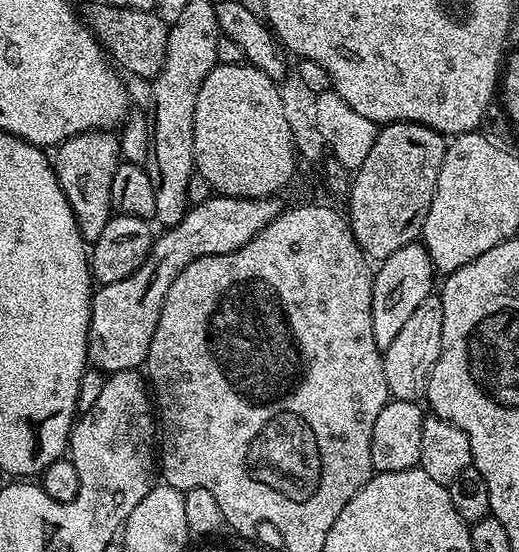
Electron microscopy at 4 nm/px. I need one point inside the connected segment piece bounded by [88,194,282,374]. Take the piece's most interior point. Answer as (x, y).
(124, 315)

